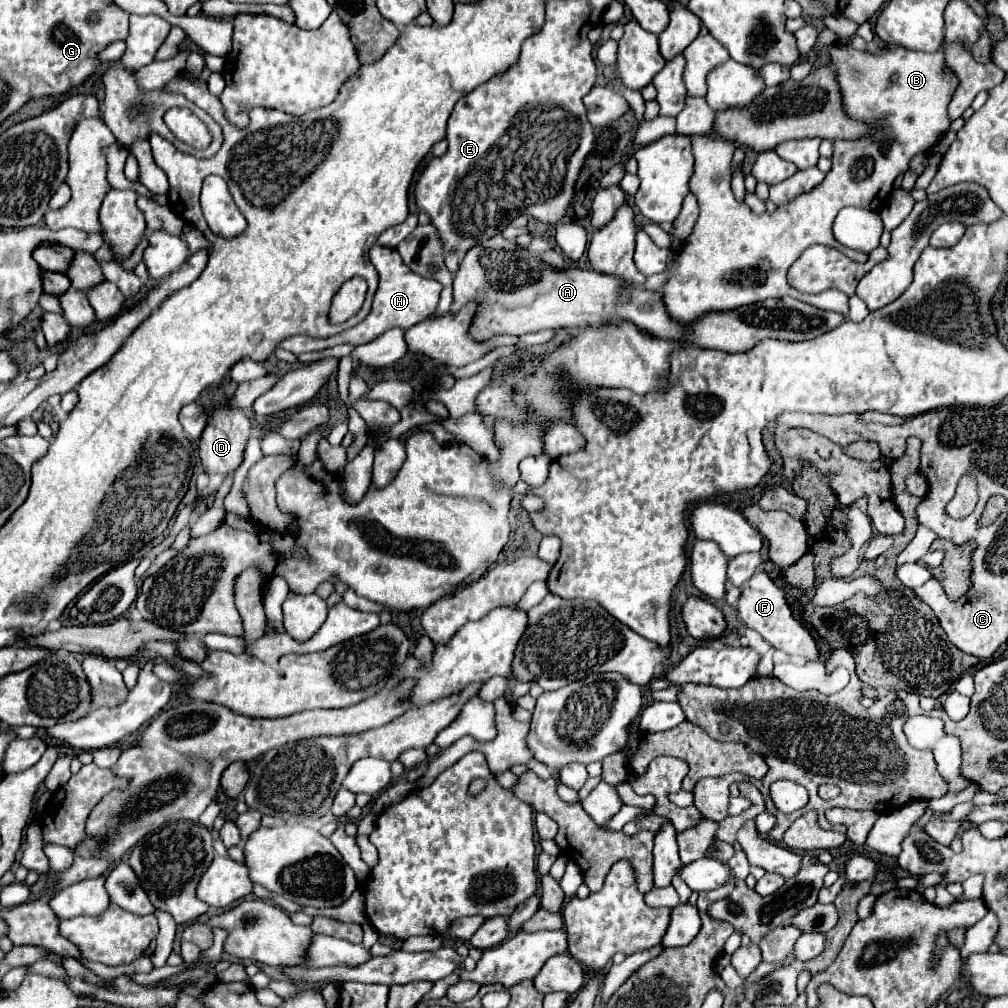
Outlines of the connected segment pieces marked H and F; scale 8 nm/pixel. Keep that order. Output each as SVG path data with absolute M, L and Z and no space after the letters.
M374 245L370 249L370 261L372 261L372 265L376 267L376 271L380 275L380 287L378 287L378 291L374 295L370 315L360 325L356 325L356 327L352 327L352 329L348 329L348 331L344 331L340 335L328 337L328 339L312 339L312 337L304 337L304 335L294 335L294 337L286 339L280 347L286 349L286 351L292 351L294 355L300 355L300 353L308 353L308 351L322 351L322 349L342 345L342 343L358 346L374 340L388 329L398 327L398 329L406 331L414 323L420 323L420 321L434 315L434 311L438 307L438 297L440 297L440 291L442 291L442 285L438 281L426 279L426 277L420 277L420 275L412 273L404 265L398 251L390 249L390 247Z
M764 571L754 573L754 577L750 577L750 581L746 581L746 585L742 587L742 595L738 599L736 609L738 609L738 617L750 629L758 631L764 641L772 643L774 649L780 649L780 651L784 651L788 655L804 657L806 661L816 661L818 659L818 643L812 639L808 629L804 629L792 617L792 611L790 611L790 607L786 603L784 593L772 583L772 579Z

